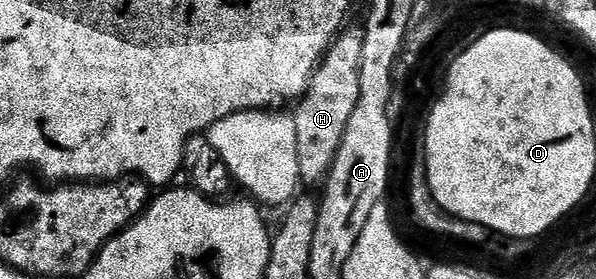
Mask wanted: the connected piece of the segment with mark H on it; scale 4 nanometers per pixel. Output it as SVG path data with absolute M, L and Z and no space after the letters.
M360 26L352 27L345 27L336 37L316 67L304 99L295 105L292 121L298 134L298 174L304 186L320 186L327 180L346 134L346 122L350 122L350 114L354 114L354 106L358 106L364 30Z

